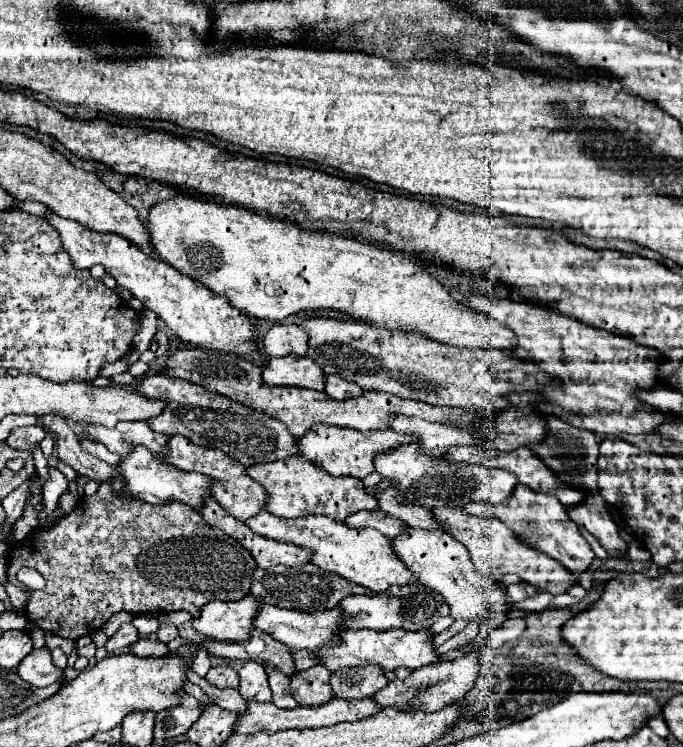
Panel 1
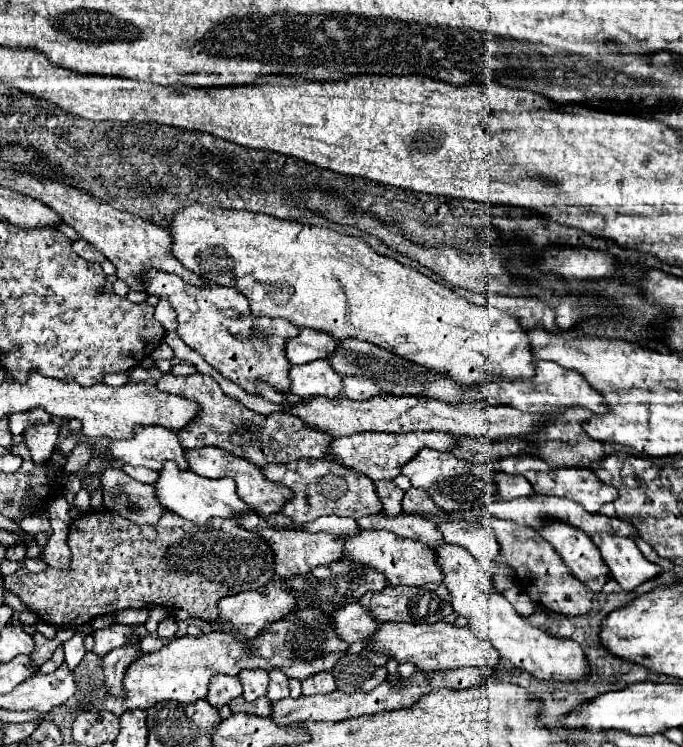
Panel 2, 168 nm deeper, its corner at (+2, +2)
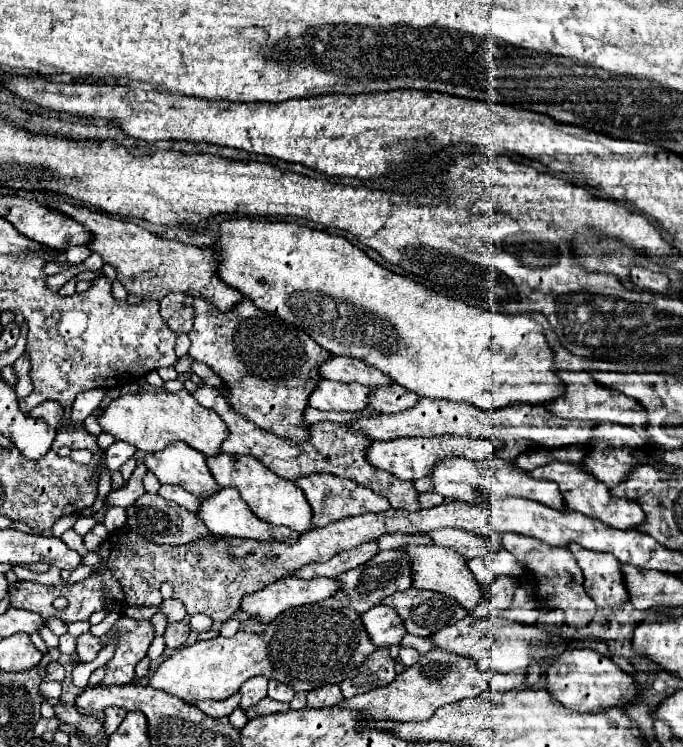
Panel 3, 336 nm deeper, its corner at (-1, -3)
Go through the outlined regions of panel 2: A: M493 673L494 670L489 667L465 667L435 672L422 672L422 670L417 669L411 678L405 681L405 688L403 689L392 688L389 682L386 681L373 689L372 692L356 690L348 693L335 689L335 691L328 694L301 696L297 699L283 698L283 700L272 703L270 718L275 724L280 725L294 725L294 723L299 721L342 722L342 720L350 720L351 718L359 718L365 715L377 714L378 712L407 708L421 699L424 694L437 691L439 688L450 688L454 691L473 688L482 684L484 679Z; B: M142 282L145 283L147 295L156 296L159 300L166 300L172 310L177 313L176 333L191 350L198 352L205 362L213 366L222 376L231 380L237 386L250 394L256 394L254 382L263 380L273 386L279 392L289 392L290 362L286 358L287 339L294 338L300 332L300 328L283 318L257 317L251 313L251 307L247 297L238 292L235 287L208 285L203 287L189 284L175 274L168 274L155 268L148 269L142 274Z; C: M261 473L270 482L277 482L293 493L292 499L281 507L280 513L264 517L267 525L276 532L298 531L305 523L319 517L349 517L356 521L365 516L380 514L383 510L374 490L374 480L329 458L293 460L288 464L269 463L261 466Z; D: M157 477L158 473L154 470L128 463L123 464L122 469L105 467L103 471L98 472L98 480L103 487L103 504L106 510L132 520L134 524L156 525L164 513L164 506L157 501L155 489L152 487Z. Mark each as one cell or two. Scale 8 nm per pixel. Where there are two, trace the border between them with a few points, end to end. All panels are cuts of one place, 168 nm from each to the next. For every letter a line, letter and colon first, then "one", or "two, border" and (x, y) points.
A: one
B: one
C: two, border (279, 513), (289, 518), (298, 528)
D: two, border (122, 468), (128, 475), (138, 481), (151, 485)

